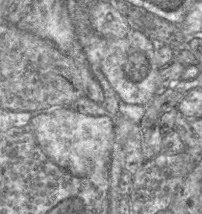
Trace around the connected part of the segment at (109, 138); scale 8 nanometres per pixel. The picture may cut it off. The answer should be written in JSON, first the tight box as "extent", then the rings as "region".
{"extent":[30,107,115,177],"region":[[[62,107],[32,117],[30,125],[39,146],[49,159],[71,174],[85,177],[93,169],[109,168],[115,128],[111,116],[91,116]]]}

